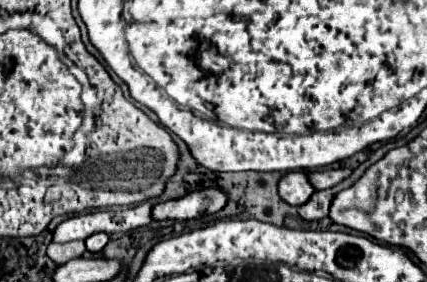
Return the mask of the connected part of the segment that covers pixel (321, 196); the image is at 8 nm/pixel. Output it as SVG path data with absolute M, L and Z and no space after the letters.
M335 185L331 189L325 189L325 191L315 191L311 195L311 199L299 207L299 215L305 219L305 221L319 221L323 217L329 215L329 205L333 201L333 197L343 189L343 185Z

